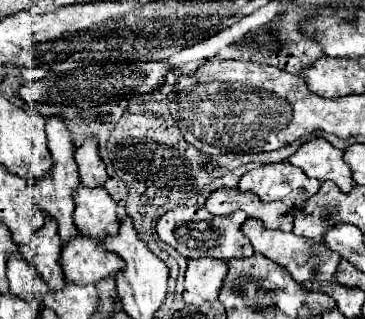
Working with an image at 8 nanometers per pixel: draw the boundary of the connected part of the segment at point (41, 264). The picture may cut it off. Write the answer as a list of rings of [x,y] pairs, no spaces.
[[[46,216],[44,226],[34,234],[30,244],[20,246],[24,258],[40,272],[52,290],[64,288],[64,272],[58,264],[58,254],[62,240],[58,234],[58,224],[52,216]]]

